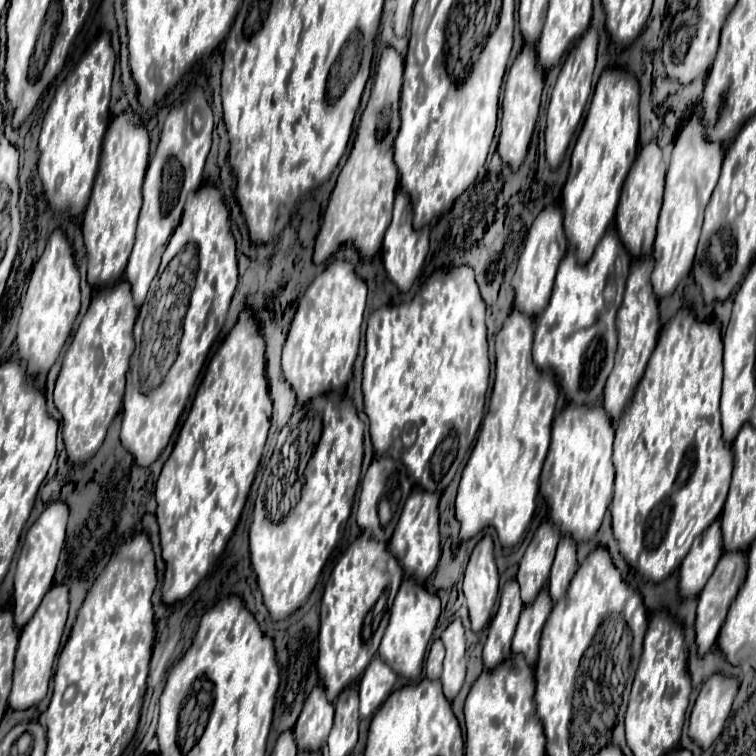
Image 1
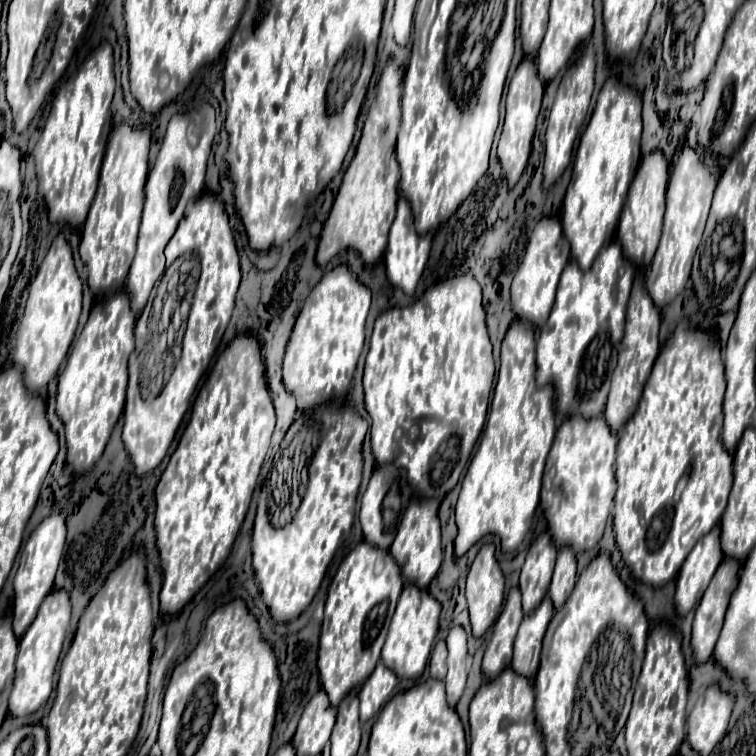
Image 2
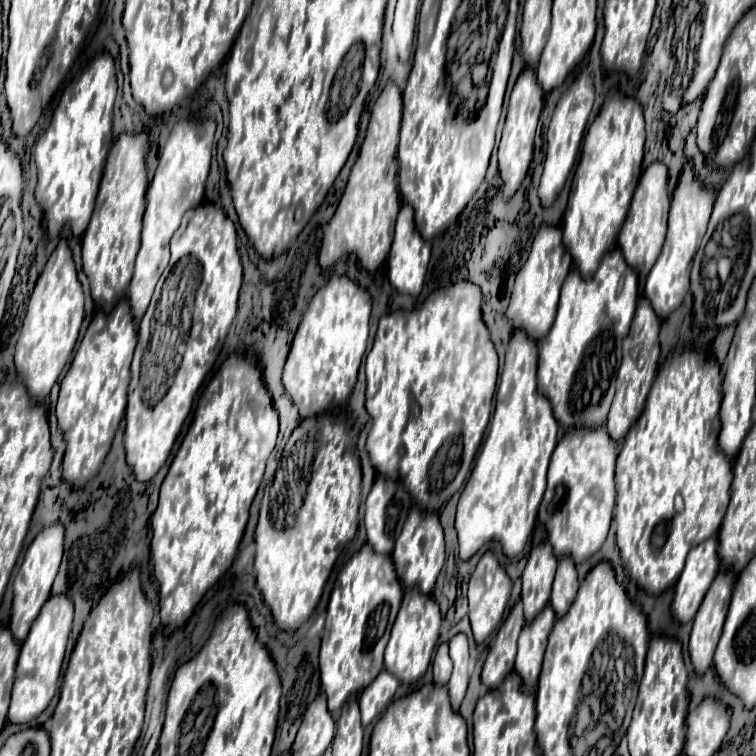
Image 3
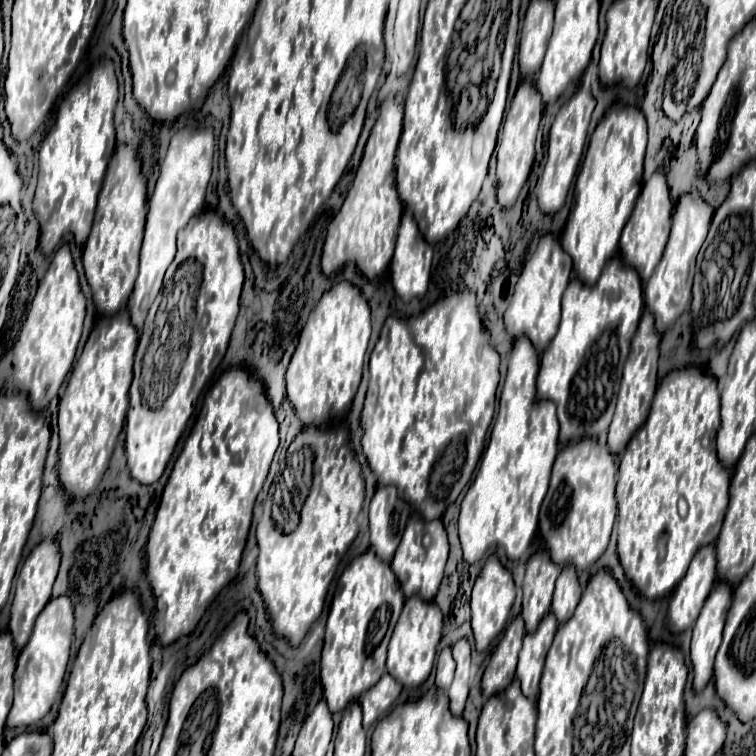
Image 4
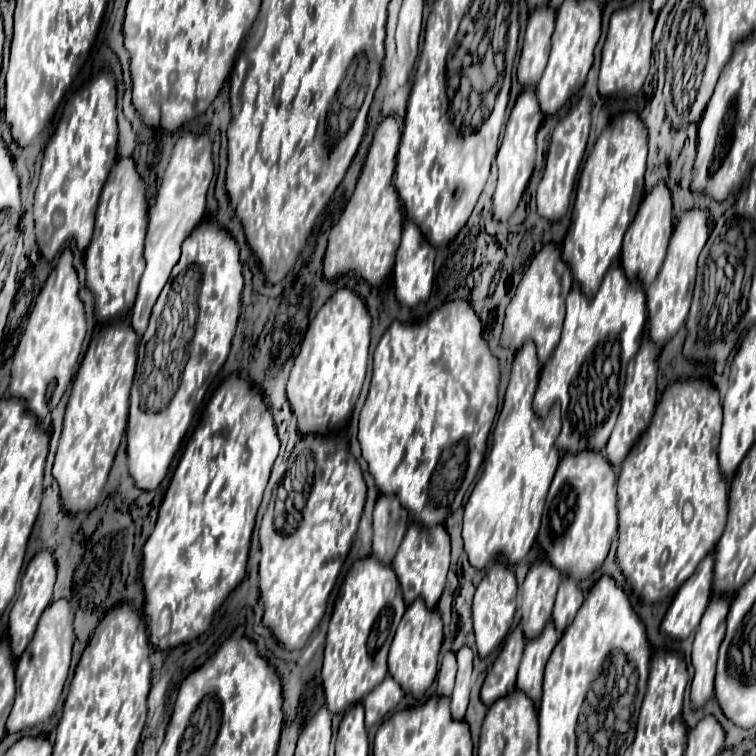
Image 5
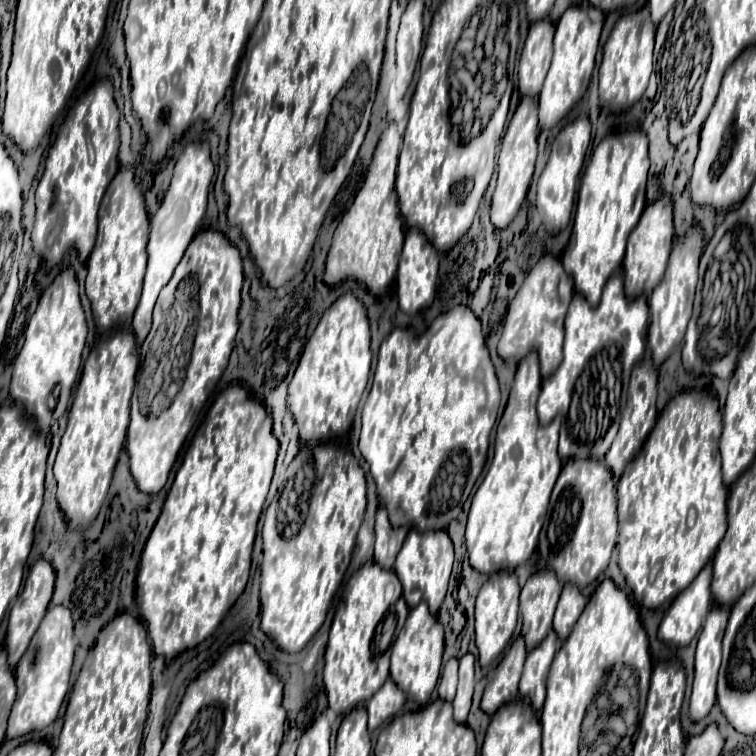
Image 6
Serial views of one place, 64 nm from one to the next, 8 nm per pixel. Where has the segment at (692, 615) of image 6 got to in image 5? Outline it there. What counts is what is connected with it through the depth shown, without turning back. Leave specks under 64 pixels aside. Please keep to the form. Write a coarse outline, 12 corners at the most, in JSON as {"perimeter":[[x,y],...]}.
{"perimeter":[[714,554],[676,592],[660,626],[684,640],[712,598]]}

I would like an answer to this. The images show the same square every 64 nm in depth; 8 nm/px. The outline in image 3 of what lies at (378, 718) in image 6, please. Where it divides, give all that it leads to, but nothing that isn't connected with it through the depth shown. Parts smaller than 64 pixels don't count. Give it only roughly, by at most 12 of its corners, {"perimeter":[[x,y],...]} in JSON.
{"perimeter":[[382,670],[360,694],[362,726],[386,710],[398,678]]}

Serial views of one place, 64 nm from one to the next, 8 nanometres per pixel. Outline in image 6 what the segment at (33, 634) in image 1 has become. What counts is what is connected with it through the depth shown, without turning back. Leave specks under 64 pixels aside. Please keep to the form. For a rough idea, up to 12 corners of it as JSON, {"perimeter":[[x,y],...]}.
{"perimeter":[[50,606],[16,666],[8,738],[56,720],[74,620]]}

